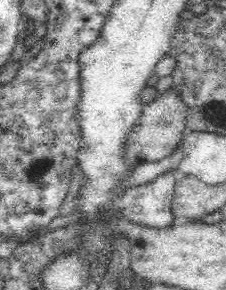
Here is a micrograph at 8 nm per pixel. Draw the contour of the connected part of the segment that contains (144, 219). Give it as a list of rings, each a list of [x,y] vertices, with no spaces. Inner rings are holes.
[[[171,170],[157,176],[151,183],[137,185],[122,197],[111,202],[117,214],[133,223],[151,228],[165,228],[175,225],[179,219],[172,213],[172,194],[179,177],[178,170]]]

